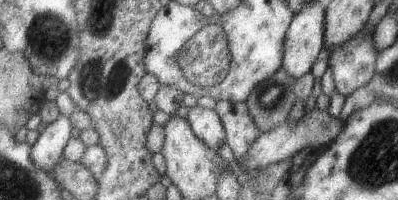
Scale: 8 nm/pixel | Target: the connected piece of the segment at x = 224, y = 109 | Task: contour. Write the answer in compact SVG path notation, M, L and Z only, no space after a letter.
M219 100L215 102L215 111L224 127L225 140L232 150L234 165L242 167L242 156L245 156L260 132L250 118L245 102Z

